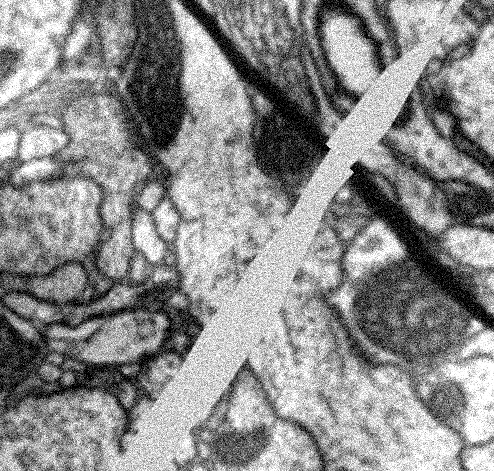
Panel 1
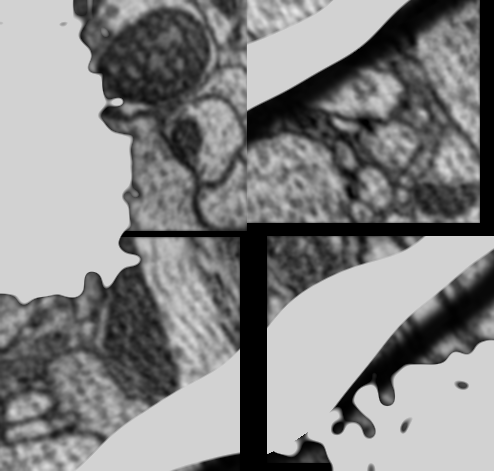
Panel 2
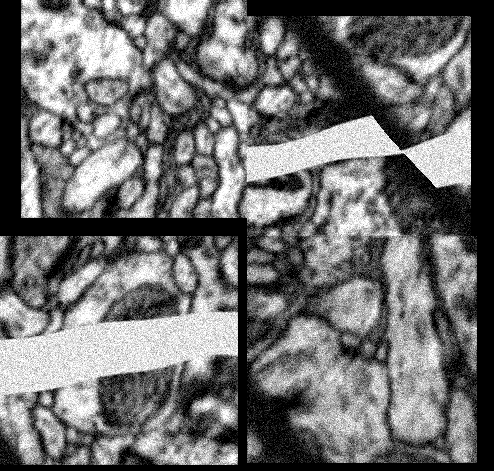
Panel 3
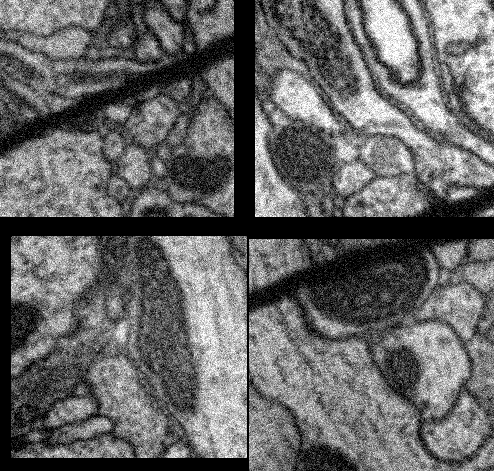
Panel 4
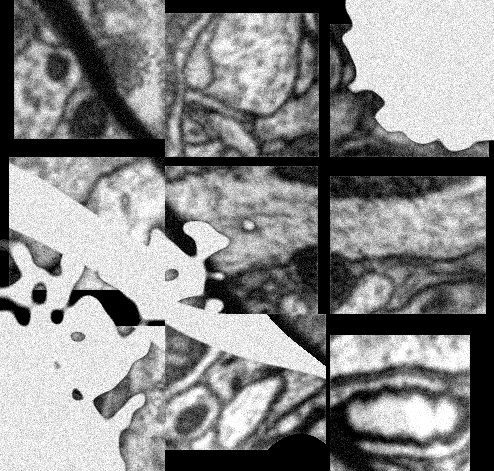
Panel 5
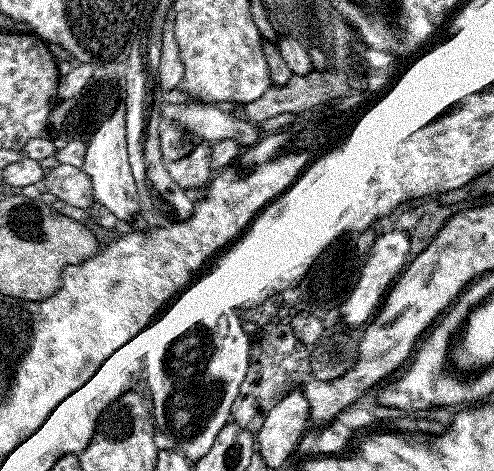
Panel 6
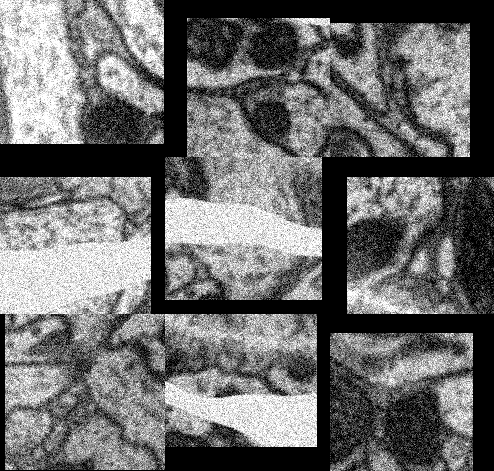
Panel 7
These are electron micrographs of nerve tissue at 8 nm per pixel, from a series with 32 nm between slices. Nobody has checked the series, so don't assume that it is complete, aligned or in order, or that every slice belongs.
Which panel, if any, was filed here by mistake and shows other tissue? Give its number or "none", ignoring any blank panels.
3

